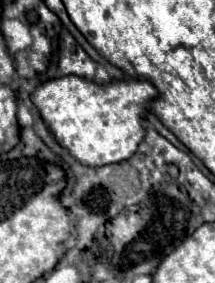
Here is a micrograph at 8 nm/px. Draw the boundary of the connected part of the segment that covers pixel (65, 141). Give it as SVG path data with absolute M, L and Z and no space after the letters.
M54 78L52 82L40 84L30 100L58 144L80 164L98 168L128 160L136 152L144 138L144 110L156 94L158 92L150 82L134 78L112 80L104 86L88 82L86 78Z

